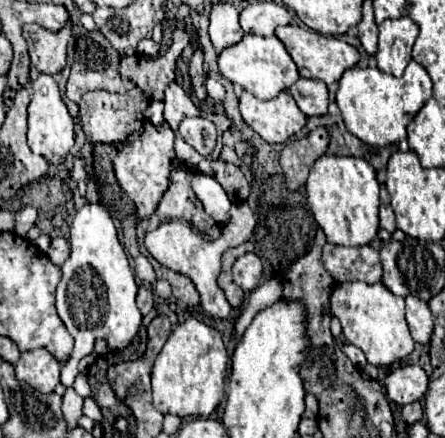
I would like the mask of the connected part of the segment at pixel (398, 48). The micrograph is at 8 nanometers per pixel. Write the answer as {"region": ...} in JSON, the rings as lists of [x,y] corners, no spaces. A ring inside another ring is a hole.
{"region":[[[400,17],[396,21],[386,19],[380,23],[378,51],[374,55],[378,69],[400,77],[408,65],[414,39],[418,35],[418,25],[410,17]]]}

